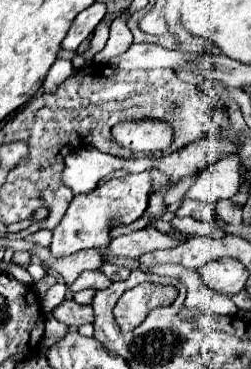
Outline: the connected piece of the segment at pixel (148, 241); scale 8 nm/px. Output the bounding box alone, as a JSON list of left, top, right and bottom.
[109,227,177,257]

